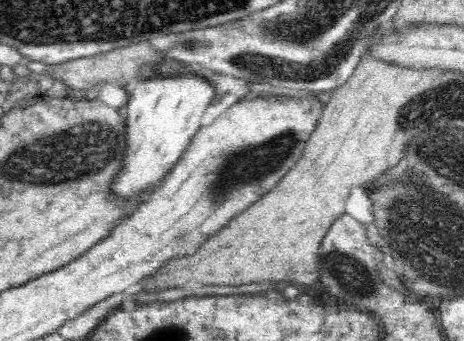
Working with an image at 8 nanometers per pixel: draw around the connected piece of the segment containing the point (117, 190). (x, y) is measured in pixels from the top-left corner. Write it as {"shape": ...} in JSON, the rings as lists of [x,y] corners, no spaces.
{"shape":[[[172,74],[172,76],[162,76],[162,78],[150,78],[150,80],[140,80],[135,86],[133,94],[129,96],[129,102],[126,113],[126,142],[127,149],[120,172],[111,182],[112,193],[116,199],[126,199],[130,201],[139,195],[152,195],[157,185],[164,180],[165,176],[176,166],[180,156],[192,138],[196,136],[197,130],[200,130],[202,124],[200,121],[206,112],[208,105],[216,100],[214,88],[194,74]]]}

